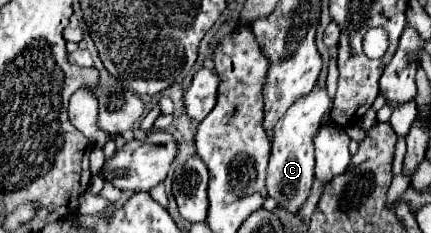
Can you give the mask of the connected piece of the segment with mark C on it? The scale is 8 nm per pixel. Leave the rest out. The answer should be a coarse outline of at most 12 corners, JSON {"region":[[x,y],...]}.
{"region":[[313,90],[273,132],[267,194],[299,214],[313,186],[313,136],[331,100]]}

